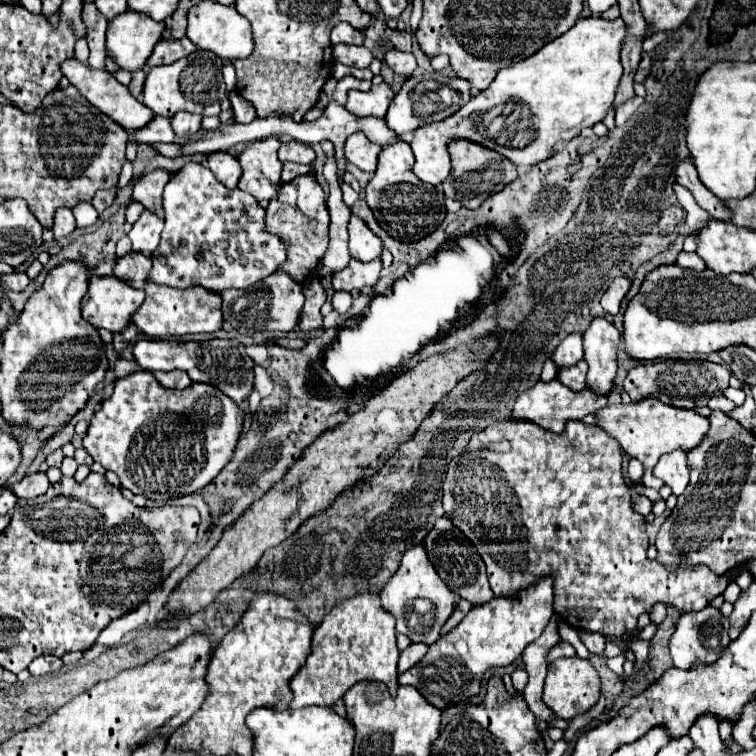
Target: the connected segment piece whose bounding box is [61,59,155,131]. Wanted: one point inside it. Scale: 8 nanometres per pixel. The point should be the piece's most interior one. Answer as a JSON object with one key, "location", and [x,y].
{"location":[100,88]}

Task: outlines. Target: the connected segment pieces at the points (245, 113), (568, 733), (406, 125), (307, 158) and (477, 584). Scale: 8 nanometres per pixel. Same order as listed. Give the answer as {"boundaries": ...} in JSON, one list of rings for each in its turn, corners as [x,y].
{"boundaries":[[[[231,91],[227,97],[231,101],[231,107],[233,107],[233,113],[235,113],[235,121],[237,123],[251,123],[253,119],[257,119],[255,107],[249,101],[241,99],[241,95],[237,95],[237,91]]],[[[606,698],[604,702],[597,702],[595,706],[593,706],[589,711],[586,713],[583,713],[581,715],[577,715],[573,720],[571,720],[571,723],[569,723],[569,727],[565,729],[565,739],[567,741],[571,741],[573,737],[575,737],[575,734],[584,728],[587,724],[589,724],[594,718],[598,717],[600,713],[604,710],[606,706]]],[[[411,77],[409,81],[405,81],[403,87],[401,87],[401,91],[395,95],[395,99],[393,99],[393,103],[391,103],[387,115],[385,115],[387,125],[389,125],[397,135],[403,135],[403,133],[407,133],[407,131],[415,131],[417,127],[421,127],[421,125],[425,125],[425,123],[443,121],[445,117],[449,117],[451,113],[455,113],[455,111],[465,103],[465,101],[461,99],[461,101],[451,103],[447,109],[435,111],[435,113],[431,113],[431,115],[419,115],[419,113],[417,113],[417,107],[415,107],[415,101],[413,101],[413,97],[411,97],[411,93],[413,93],[415,87],[417,87],[417,83],[419,83],[419,81],[417,81],[415,77]]],[[[287,141],[279,149],[279,159],[281,161],[295,161],[295,163],[311,165],[315,161],[315,151],[313,151],[311,145],[297,143],[297,141]]],[[[447,517],[437,519],[435,527],[425,537],[423,545],[427,549],[429,561],[433,563],[435,571],[439,573],[439,577],[445,581],[445,585],[451,591],[455,591],[459,597],[467,599],[471,605],[481,605],[481,603],[487,603],[489,599],[493,599],[493,591],[491,591],[489,581],[487,581],[487,573],[485,573],[483,559],[479,557],[475,545],[467,537],[463,537],[455,529],[453,531],[449,529],[449,519]]]]}

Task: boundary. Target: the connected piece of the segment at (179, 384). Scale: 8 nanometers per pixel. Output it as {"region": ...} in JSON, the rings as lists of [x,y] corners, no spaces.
{"region":[[[157,371],[153,375],[167,389],[185,389],[185,387],[191,385],[189,375],[185,375],[185,371],[167,371],[167,373],[165,371]]]}

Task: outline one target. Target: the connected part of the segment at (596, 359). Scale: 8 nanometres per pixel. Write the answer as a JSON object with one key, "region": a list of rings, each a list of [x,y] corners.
{"region":[[[595,317],[589,329],[583,333],[585,361],[589,363],[587,387],[599,395],[609,395],[613,391],[613,381],[617,373],[617,353],[621,335],[617,327],[605,319]]]}

